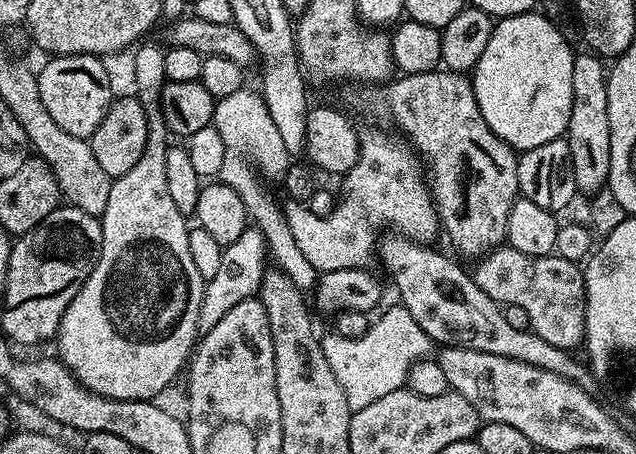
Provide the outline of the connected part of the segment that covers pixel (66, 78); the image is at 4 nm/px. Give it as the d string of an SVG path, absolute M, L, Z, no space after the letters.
M60 54L38 67L41 104L60 128L69 136L90 139L91 133L105 120L105 112L111 106L111 78L103 67L104 59L94 54Z

